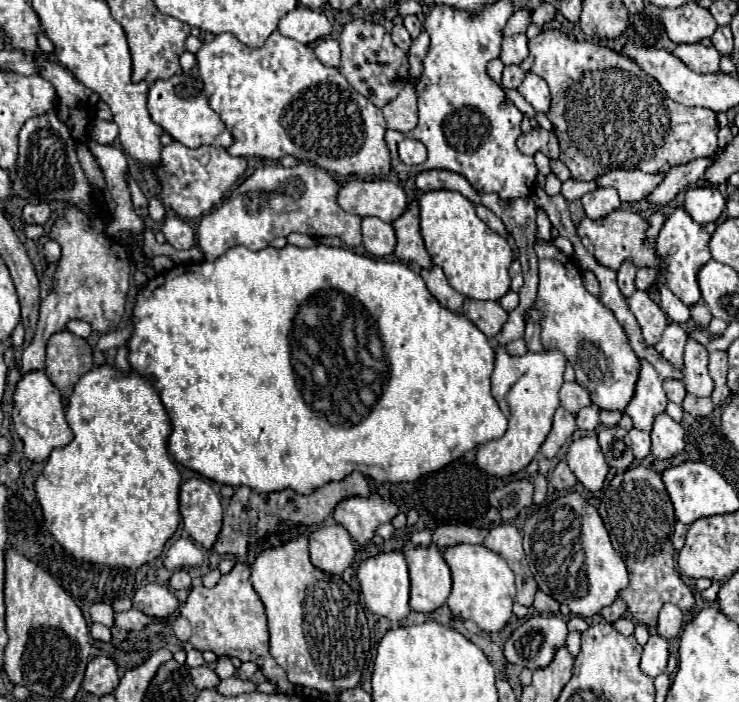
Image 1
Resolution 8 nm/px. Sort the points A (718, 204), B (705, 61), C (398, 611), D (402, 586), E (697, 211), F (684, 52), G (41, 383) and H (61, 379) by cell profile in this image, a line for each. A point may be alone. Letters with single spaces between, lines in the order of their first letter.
A E
B F
C D
G
H

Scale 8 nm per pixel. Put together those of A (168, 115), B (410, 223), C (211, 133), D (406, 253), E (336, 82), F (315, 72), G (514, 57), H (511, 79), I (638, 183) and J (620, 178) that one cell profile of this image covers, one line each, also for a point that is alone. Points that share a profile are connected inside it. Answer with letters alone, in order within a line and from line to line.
A C
B D
E F
G
H
I J

